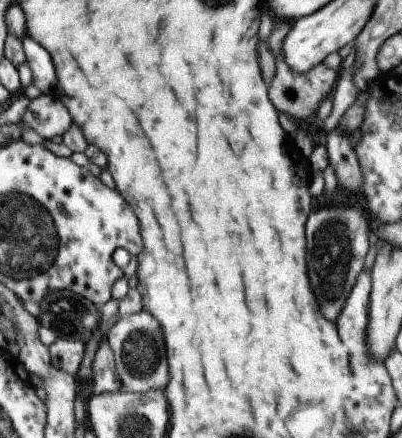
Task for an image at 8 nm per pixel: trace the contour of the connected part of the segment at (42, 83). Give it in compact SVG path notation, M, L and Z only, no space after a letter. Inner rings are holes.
M30 36L23 37L22 43L25 60L28 61L28 67L32 71L32 85L38 87L44 96L51 95L56 85L56 77L50 53L40 43L30 39Z

